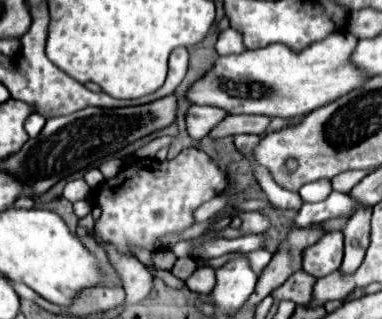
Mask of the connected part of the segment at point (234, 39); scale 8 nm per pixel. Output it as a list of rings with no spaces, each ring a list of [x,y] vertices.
[[[227,28],[219,34],[219,40],[215,44],[219,56],[231,56],[231,54],[241,54],[245,52],[245,44],[243,44],[243,36],[235,30],[235,28]]]

